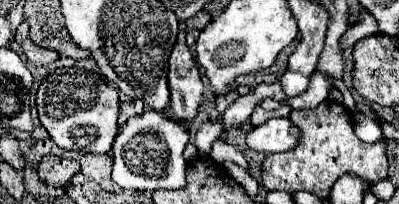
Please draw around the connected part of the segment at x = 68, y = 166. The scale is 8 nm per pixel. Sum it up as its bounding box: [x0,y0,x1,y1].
[39,155,79,185]

